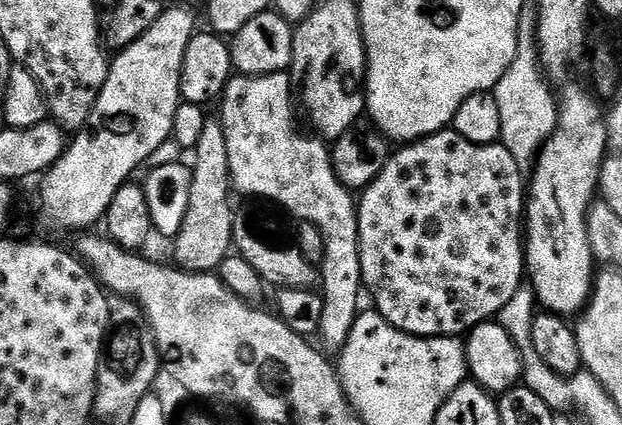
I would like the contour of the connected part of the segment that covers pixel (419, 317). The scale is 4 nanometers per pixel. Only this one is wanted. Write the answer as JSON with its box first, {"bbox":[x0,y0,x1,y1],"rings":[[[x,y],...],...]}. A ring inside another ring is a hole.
{"bbox":[358,129,526,337],"rings":[[[445,129],[436,132],[435,135],[428,135],[425,139],[417,139],[414,143],[401,146],[400,152],[393,154],[388,160],[388,164],[382,169],[382,173],[371,183],[369,187],[363,188],[362,194],[358,199],[358,214],[360,216],[360,264],[362,265],[362,284],[363,290],[372,294],[375,310],[379,311],[380,316],[386,321],[390,321],[390,325],[394,325],[398,329],[402,329],[411,335],[451,335],[453,337],[464,337],[469,334],[480,323],[487,323],[495,320],[499,316],[502,305],[506,305],[506,301],[510,301],[510,297],[514,297],[514,293],[518,293],[518,289],[526,279],[526,264],[524,261],[524,245],[525,240],[522,238],[522,220],[526,215],[526,175],[518,169],[518,161],[514,161],[514,157],[510,157],[510,153],[506,148],[501,147],[499,142],[487,143],[486,145],[478,145],[474,141],[466,141],[466,137],[462,137],[456,131]]]}

